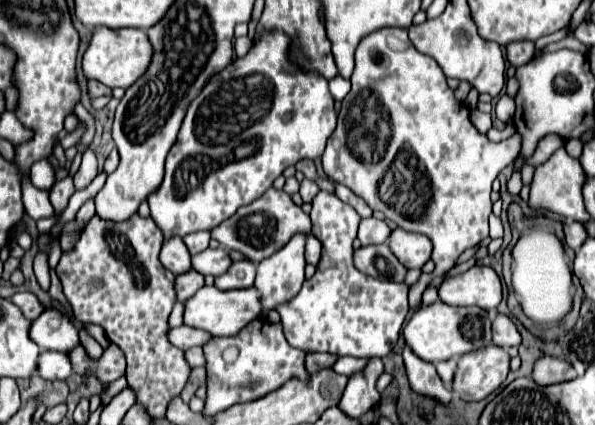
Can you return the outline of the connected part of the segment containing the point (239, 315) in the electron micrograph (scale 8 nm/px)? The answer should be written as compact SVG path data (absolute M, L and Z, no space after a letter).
M201 287L195 293L195 297L191 297L185 303L185 325L201 327L215 337L231 337L237 335L241 327L247 327L247 323L257 319L261 313L263 313L261 293L255 287L233 289L233 291L221 291L217 287Z

